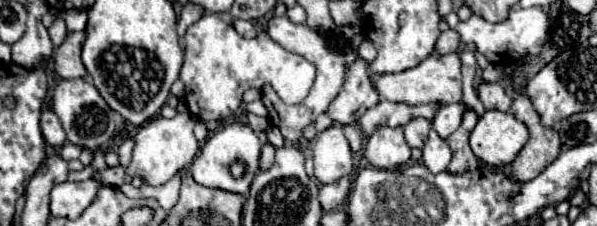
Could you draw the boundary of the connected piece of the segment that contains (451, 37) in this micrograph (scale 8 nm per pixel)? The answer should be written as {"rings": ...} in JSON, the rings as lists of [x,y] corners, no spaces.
{"rings":[[[452,28],[444,30],[444,32],[438,36],[436,52],[438,52],[438,54],[446,54],[446,52],[454,52],[456,48],[460,48],[460,36],[456,36],[456,32],[452,32]]]}

